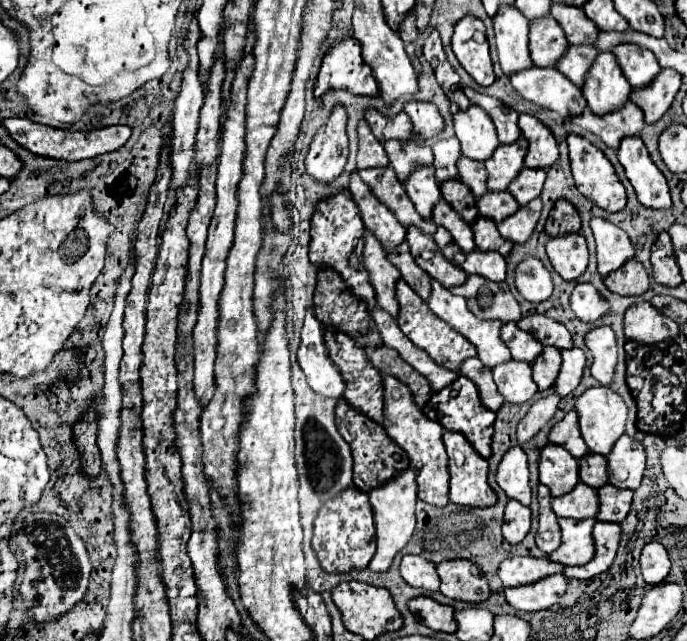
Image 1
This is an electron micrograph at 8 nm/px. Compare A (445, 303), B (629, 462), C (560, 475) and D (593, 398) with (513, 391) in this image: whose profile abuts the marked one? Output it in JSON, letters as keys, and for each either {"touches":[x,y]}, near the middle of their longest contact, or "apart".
{"A":{"touches":[501,363]},"B":"apart","C":"apart","D":"apart"}

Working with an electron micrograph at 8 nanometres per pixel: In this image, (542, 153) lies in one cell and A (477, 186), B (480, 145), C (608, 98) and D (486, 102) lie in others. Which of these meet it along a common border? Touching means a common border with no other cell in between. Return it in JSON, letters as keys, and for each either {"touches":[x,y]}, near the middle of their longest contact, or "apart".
{"A":"apart","B":"apart","C":"apart","D":{"touches":[519,125]}}

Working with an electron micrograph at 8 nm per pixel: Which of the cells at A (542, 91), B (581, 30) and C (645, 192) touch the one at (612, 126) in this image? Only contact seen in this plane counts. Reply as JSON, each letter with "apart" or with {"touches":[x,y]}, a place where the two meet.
{"A":{"touches":[578,113]},"B":"apart","C":{"touches":[626,137]}}

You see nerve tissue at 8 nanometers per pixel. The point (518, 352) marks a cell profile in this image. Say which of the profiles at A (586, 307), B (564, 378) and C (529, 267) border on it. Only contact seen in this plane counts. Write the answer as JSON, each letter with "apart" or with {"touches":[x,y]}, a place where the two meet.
{"A":"apart","B":"apart","C":"apart"}

